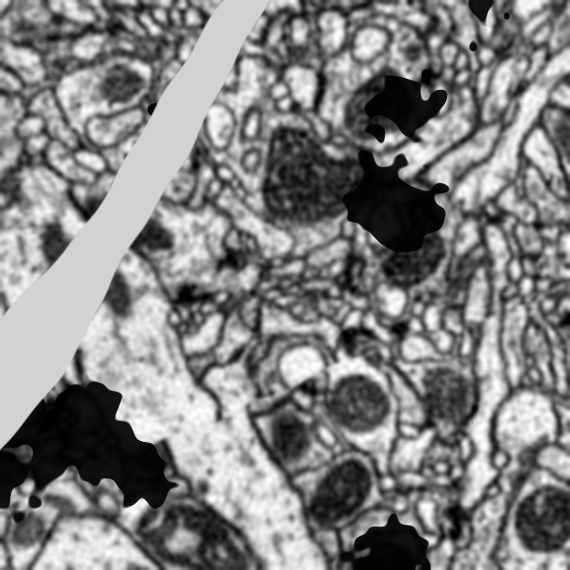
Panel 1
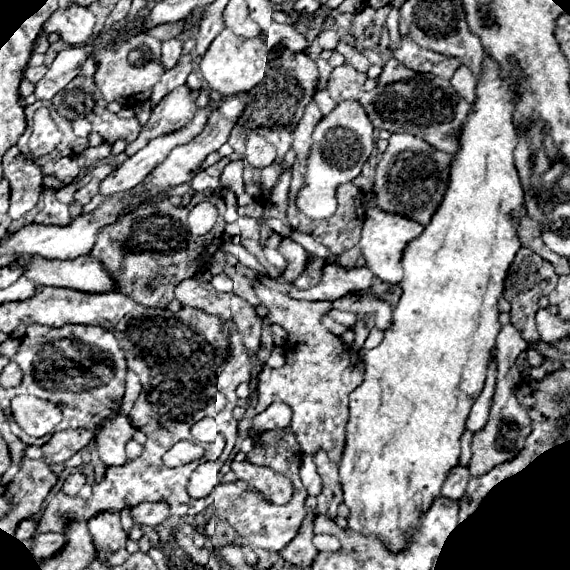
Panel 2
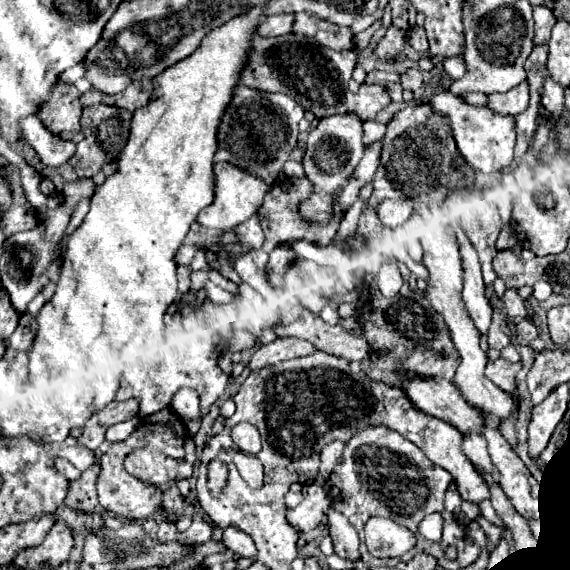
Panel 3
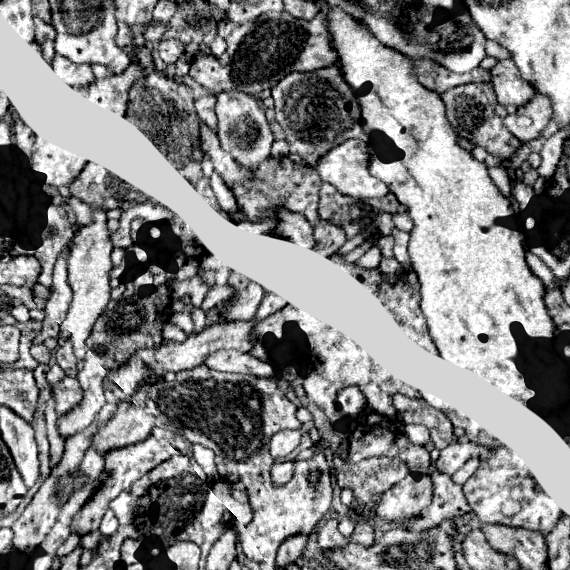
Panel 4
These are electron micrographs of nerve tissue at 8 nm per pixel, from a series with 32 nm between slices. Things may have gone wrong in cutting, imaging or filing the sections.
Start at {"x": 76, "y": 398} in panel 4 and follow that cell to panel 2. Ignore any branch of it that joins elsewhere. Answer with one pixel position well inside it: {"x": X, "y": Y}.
{"x": 54, "y": 213}

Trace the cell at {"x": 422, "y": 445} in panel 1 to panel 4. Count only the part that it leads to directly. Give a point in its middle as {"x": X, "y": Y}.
{"x": 260, "y": 54}

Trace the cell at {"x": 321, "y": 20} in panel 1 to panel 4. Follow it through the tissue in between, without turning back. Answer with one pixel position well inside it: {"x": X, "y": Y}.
{"x": 223, "y": 552}

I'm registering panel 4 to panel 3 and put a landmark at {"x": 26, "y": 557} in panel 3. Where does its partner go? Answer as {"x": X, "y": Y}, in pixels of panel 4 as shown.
{"x": 506, "y": 558}

